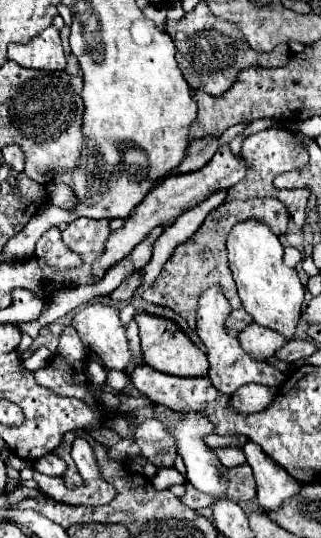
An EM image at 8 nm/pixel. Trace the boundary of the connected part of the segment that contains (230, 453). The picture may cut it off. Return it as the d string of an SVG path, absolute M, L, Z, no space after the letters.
M221 447L221 449L213 449L213 453L217 453L217 457L225 467L235 467L245 463L245 455L241 447Z

